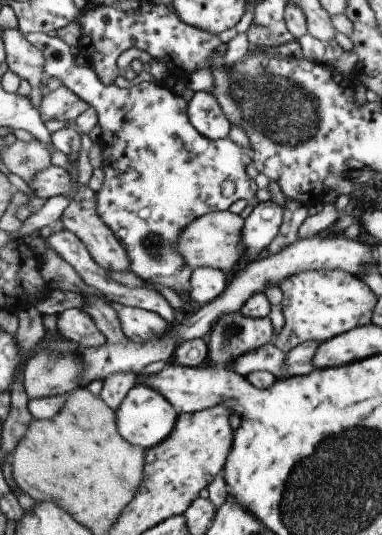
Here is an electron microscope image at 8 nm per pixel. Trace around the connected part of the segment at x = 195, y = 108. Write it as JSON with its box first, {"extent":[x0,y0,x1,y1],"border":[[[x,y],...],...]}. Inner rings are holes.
{"extent":[188,91,231,140],"border":[[[211,91],[195,92],[189,101],[188,113],[192,125],[208,139],[219,140],[231,135],[231,118],[224,113]]]}

